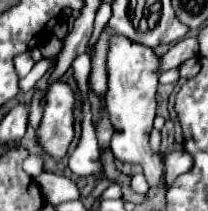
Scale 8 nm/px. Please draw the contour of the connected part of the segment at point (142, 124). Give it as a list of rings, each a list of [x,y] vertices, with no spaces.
[[[115,36],[115,40],[111,40],[107,68],[109,68],[107,110],[111,114],[111,124],[115,130],[111,140],[111,150],[117,160],[139,164],[143,168],[143,174],[147,176],[149,186],[155,186],[161,182],[163,164],[161,164],[161,156],[155,154],[149,146],[149,132],[153,128],[155,110],[157,110],[155,92],[161,74],[161,56],[143,44],[123,40],[123,36]]]

